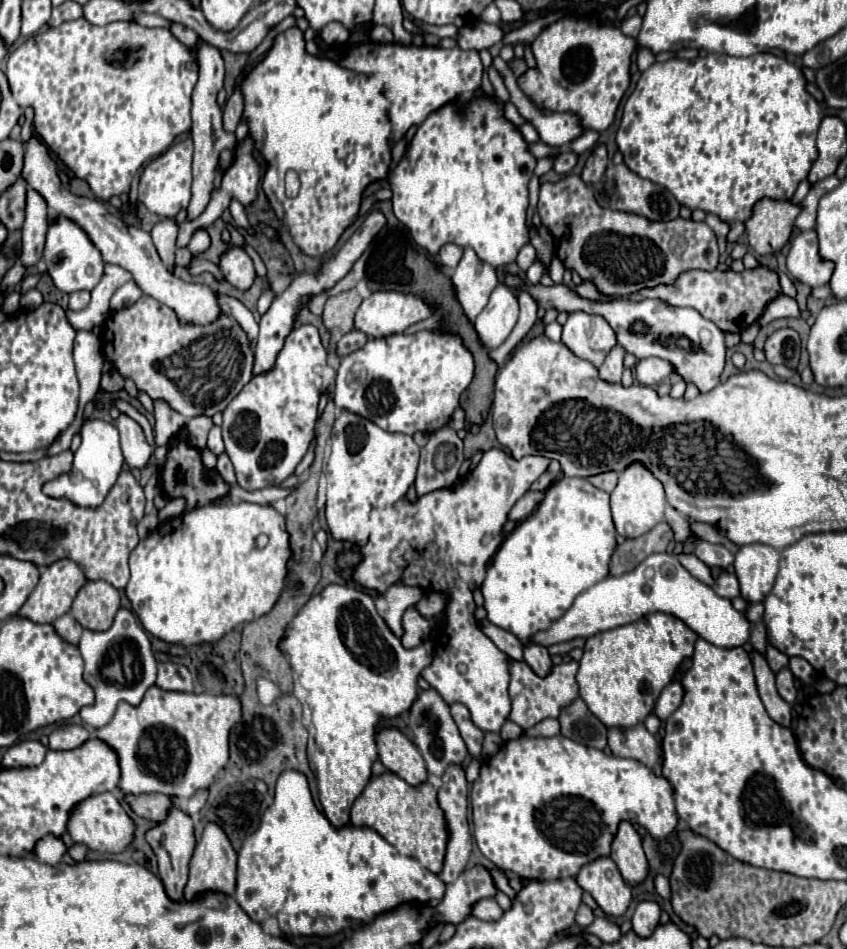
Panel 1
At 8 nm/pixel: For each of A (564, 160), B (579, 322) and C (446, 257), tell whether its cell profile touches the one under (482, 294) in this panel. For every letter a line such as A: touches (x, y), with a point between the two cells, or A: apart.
A: apart
B: apart
C: touches (459, 261)

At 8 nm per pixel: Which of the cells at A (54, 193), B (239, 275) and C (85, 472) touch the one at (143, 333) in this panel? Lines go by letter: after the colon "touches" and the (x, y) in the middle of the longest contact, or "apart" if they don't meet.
A: touches (177, 314)
B: apart
C: apart

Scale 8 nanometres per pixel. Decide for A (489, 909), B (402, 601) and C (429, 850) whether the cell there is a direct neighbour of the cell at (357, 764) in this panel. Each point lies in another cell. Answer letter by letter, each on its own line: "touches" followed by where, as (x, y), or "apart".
A: apart
B: touches (384, 620)
C: touches (357, 797)

